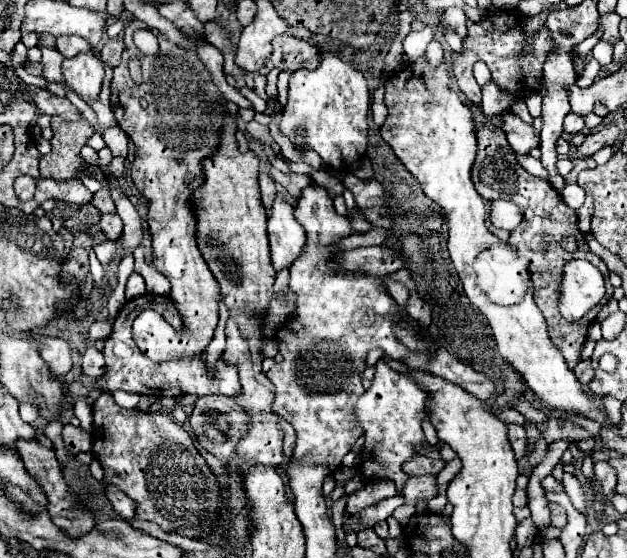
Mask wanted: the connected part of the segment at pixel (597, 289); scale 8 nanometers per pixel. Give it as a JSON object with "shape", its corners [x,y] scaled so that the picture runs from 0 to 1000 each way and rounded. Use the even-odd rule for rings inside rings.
{"shape":[[[920,464],[907,466],[898,487],[892,552],[904,573],[923,573],[962,534],[962,495],[943,470]]]}

